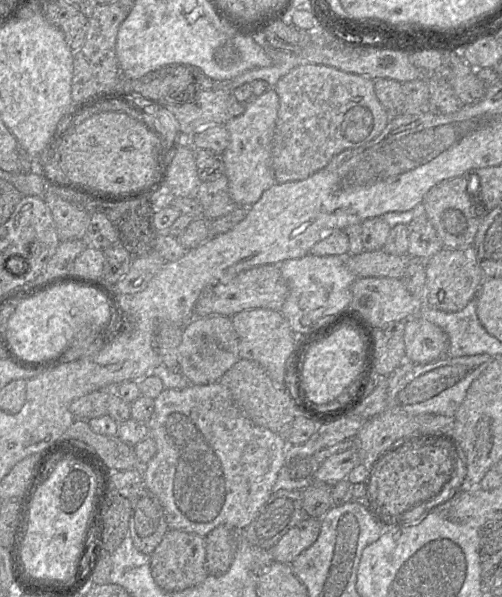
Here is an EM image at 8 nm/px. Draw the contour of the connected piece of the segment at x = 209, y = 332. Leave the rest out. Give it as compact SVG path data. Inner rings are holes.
M215 315L193 318L184 326L178 348L178 370L191 384L210 384L219 381L239 359L239 339L231 317Z

